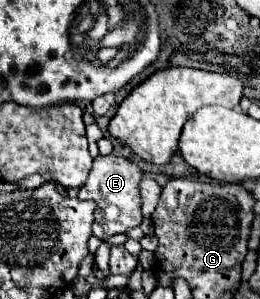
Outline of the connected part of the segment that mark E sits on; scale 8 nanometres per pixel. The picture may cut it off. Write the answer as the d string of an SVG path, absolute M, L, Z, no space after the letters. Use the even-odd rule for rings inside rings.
M99 156L93 160L91 174L87 182L79 188L79 198L81 200L95 200L97 210L95 210L95 222L93 222L93 234L99 240L107 240L113 234L127 232L129 228L135 228L141 224L143 214L141 214L141 198L139 198L139 180L143 172L129 160L121 156Z

